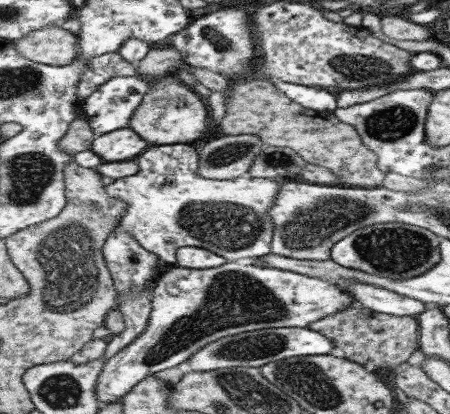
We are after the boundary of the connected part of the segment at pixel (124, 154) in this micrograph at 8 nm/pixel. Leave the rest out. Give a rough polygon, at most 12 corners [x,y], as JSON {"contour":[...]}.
{"contour":[[126,126],[96,136],[104,162],[134,160],[149,146]]}

